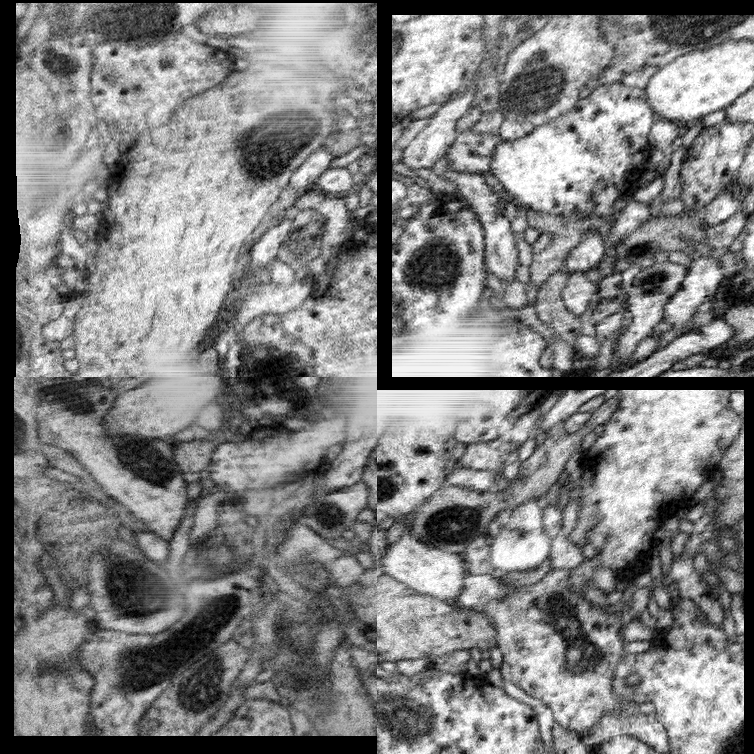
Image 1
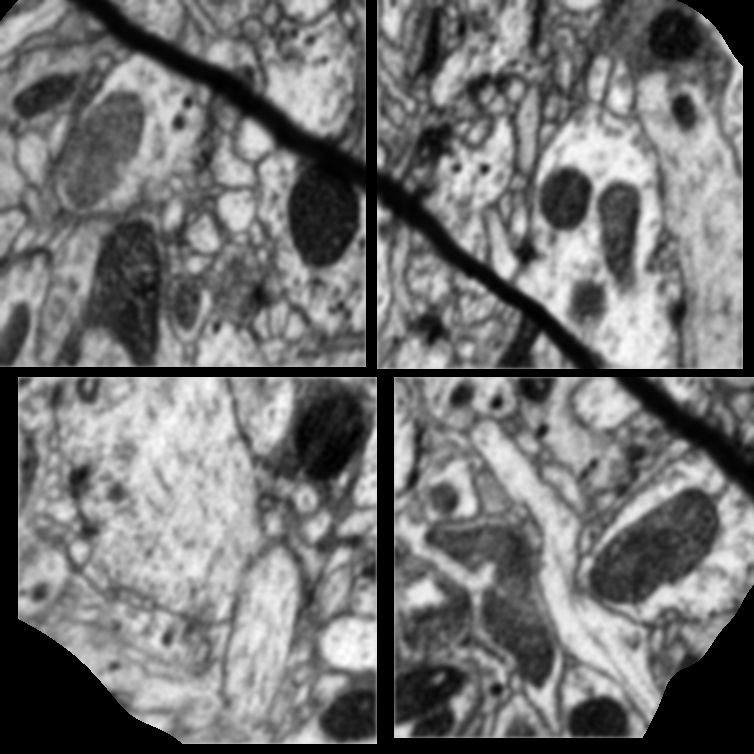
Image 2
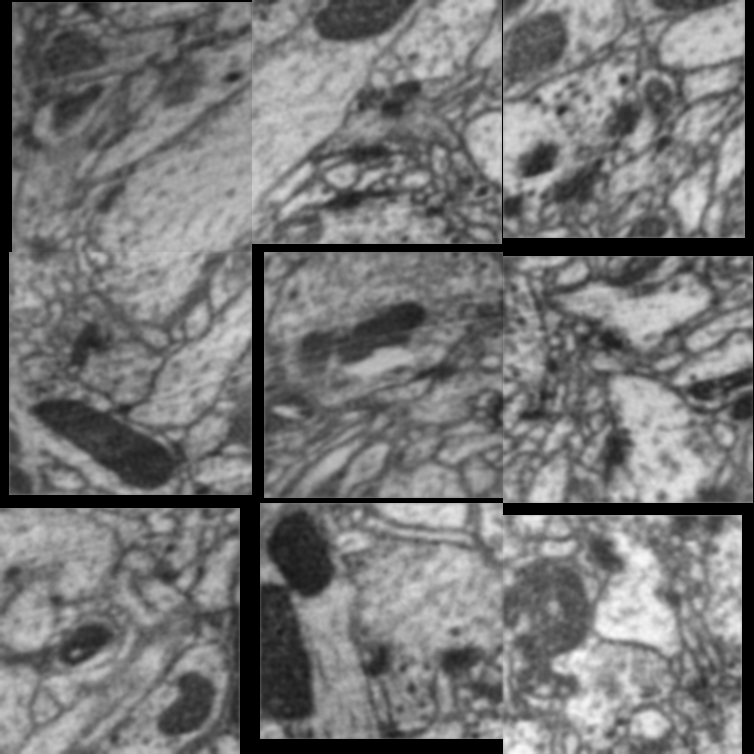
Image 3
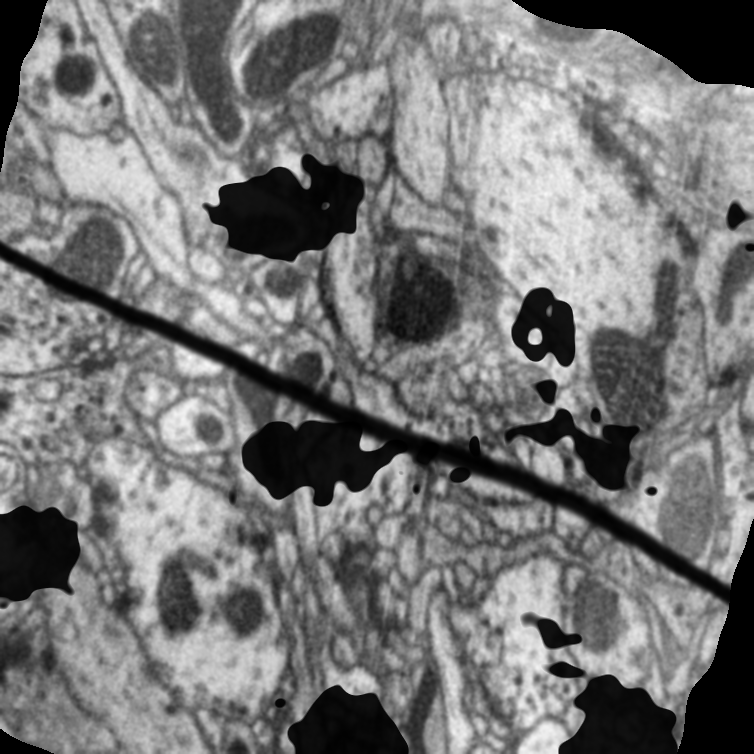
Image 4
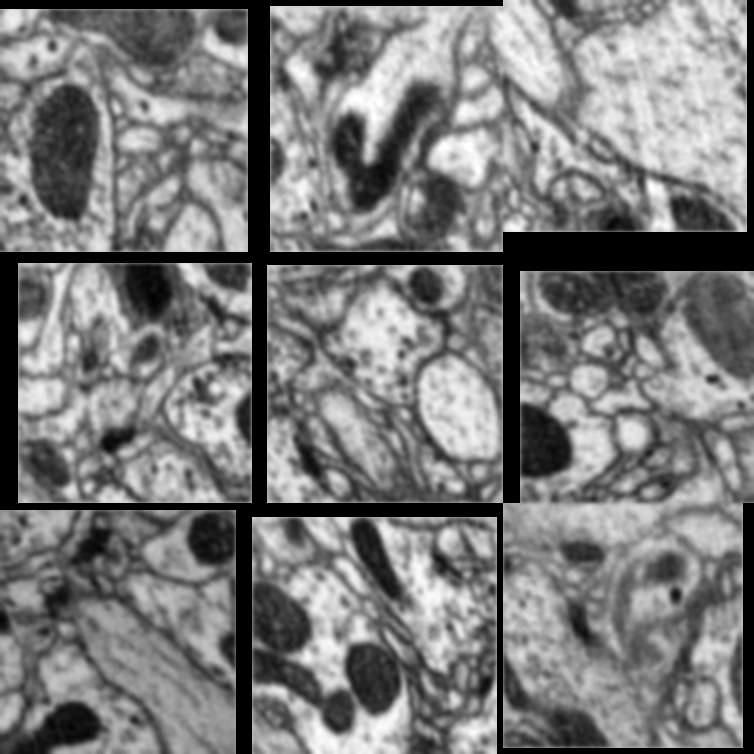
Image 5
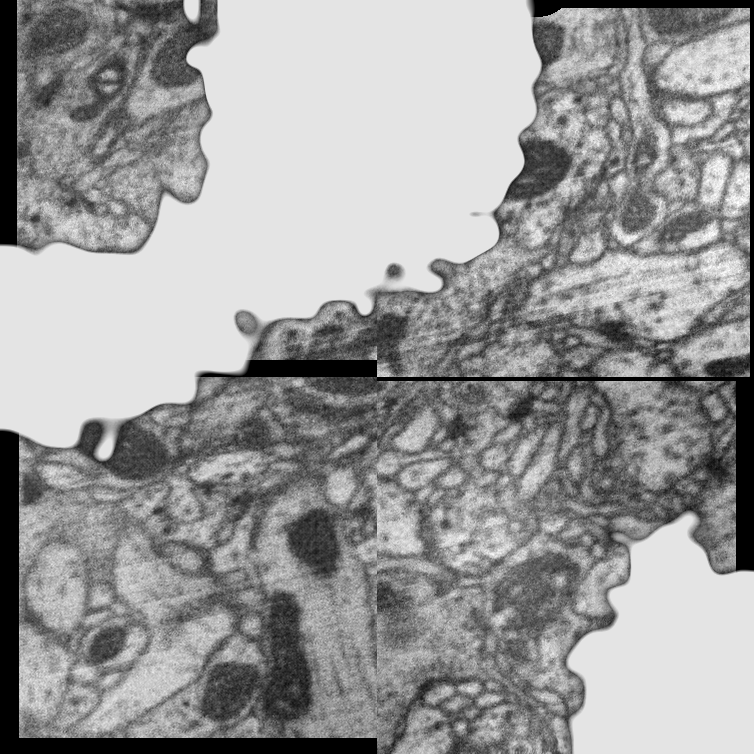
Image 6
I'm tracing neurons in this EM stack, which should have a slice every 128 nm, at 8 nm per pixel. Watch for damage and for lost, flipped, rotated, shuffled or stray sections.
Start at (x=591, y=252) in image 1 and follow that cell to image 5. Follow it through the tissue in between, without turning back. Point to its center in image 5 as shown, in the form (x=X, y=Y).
(x=380, y=345)

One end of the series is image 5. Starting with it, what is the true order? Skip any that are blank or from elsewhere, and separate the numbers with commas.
5, 2, 4, 1, 3, 6

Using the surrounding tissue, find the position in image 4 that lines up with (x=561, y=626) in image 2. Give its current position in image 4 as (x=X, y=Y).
(x=147, y=172)

